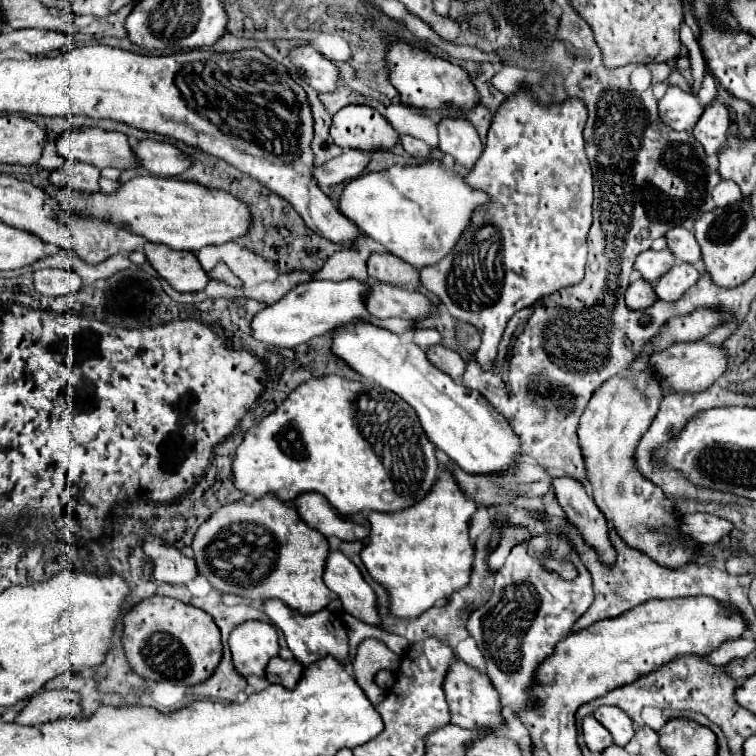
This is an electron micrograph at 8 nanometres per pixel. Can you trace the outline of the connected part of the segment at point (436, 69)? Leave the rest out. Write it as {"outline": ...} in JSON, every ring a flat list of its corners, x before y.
{"outline":[[392,39,392,45,388,49,388,69,390,81,400,93,400,101,408,107,438,109,438,101,442,101,444,107,458,107,460,111,464,111,472,109,480,101,476,87,462,67,452,65,424,49,414,49,396,39]]}

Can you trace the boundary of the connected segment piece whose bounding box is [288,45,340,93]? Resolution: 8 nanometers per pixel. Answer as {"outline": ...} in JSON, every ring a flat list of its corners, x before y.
{"outline":[[298,45,288,51,288,57,292,65,296,65,298,71,302,71,308,79,308,85,312,85,320,93,328,93,336,89,338,81,338,67,332,65,328,59,324,59,314,47,310,45]]}

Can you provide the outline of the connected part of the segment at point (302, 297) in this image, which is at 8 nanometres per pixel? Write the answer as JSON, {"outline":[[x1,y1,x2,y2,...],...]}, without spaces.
{"outline":[[314,279,308,283,302,283,294,289,290,289,274,305,256,313,256,317,250,323,252,337,270,347,284,349,284,347,302,345,316,335,330,333,332,329,336,329,340,325,350,325,356,319,374,321,370,317,370,313,366,311,366,305,362,299,366,289,368,289,368,285,364,285,356,279,346,279,346,281,316,281]]}

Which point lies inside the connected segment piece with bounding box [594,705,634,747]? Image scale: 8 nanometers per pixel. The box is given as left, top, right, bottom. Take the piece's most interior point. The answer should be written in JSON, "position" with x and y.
{"position":[615,720]}

